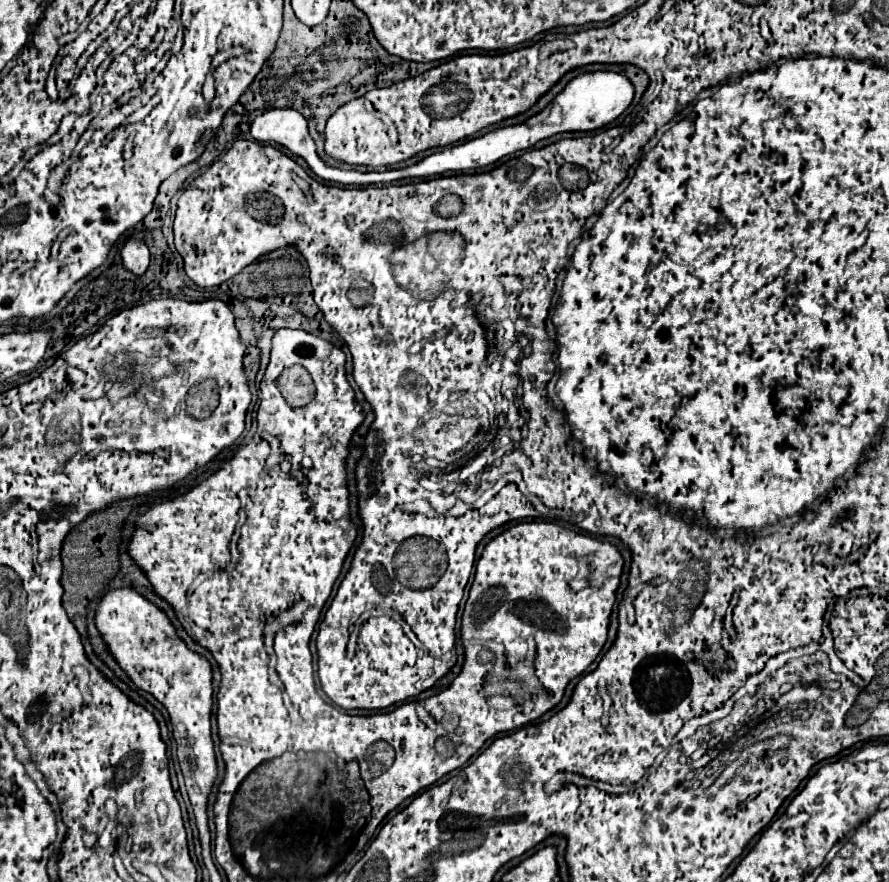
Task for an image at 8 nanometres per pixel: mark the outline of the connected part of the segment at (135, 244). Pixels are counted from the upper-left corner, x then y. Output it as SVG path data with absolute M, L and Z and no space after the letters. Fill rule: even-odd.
M128 239L120 251L120 259L122 259L122 267L134 275L144 275L144 271L148 269L150 263L150 253L148 247L144 245L144 241L140 239Z

